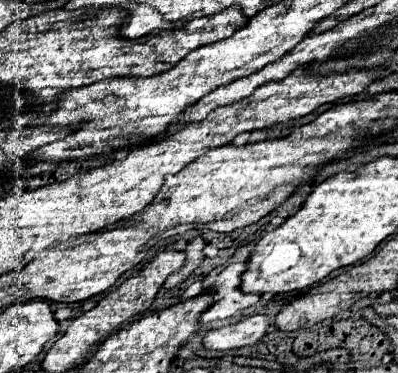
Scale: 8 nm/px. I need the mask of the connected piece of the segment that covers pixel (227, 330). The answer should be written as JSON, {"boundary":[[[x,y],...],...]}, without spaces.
{"boundary":[[[264,315],[246,317],[234,325],[210,329],[204,335],[202,345],[208,351],[226,351],[226,349],[236,349],[244,345],[254,345],[266,335],[268,327],[270,327],[270,321]]]}

